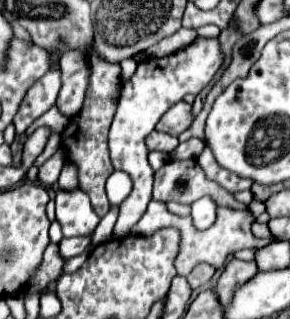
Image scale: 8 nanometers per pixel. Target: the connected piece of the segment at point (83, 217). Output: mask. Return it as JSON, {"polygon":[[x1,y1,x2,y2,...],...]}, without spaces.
{"polygon":[[80,188,56,190,56,220,62,226,66,238,88,236,98,226,98,216,90,204,90,198]]}

